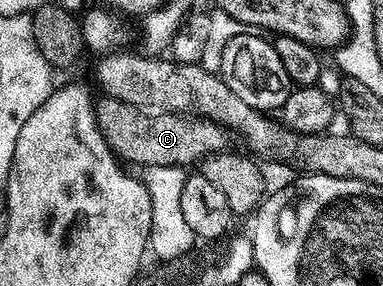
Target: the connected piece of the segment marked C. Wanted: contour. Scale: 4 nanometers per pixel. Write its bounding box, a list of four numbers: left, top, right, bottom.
[95,95,228,167]

